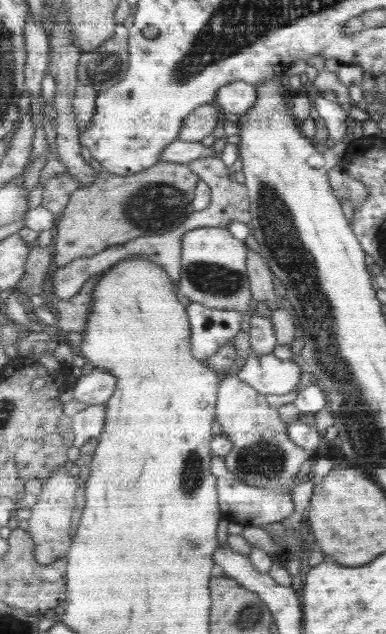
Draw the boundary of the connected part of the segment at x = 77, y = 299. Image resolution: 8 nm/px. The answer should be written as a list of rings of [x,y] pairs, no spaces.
[[[100,275],[93,276],[70,299],[56,298],[53,292],[45,293],[46,304],[58,314],[56,326],[60,330],[82,333],[86,328],[89,314],[92,313],[94,305],[94,289],[100,279]]]

